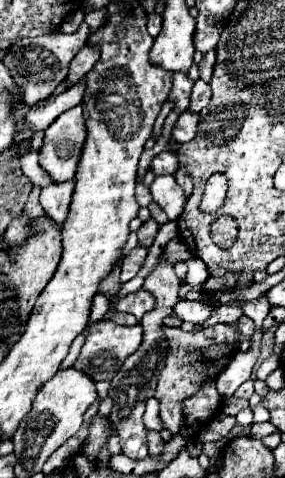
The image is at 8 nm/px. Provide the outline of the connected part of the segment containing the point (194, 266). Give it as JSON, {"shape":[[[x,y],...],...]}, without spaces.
{"shape":[[[194,257],[188,261],[188,279],[182,283],[186,289],[192,289],[192,287],[200,287],[204,285],[204,281],[208,279],[208,267],[204,265],[202,259]]]}

